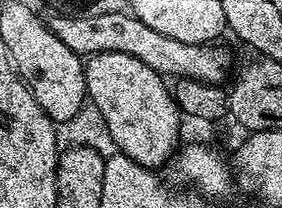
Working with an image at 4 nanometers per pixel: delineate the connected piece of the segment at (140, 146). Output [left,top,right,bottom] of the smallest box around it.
[84,51,182,169]

